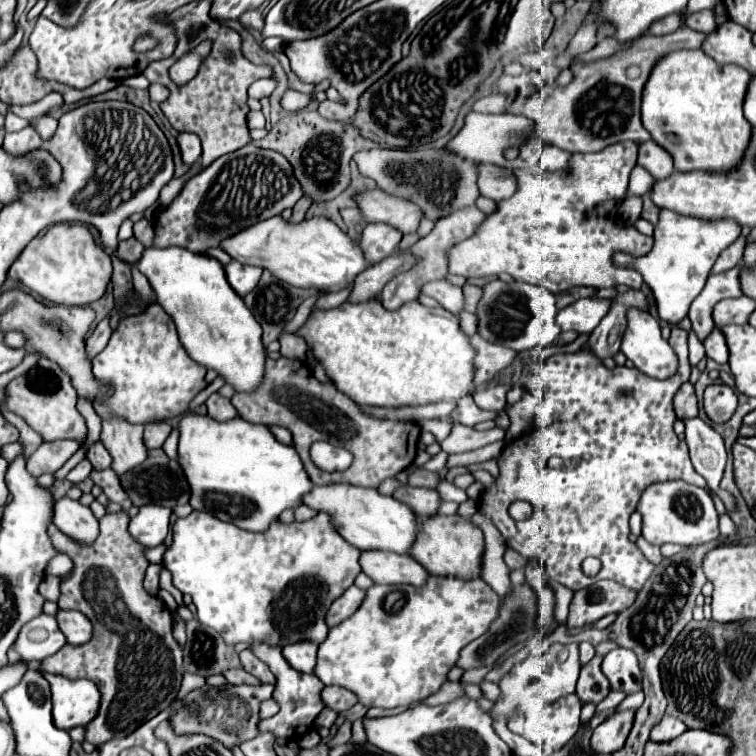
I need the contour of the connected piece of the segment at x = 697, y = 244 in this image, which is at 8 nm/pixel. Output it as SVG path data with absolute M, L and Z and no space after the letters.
M663 209L659 215L659 223L655 225L653 249L639 259L631 259L631 255L615 255L615 263L619 263L621 267L635 267L643 275L647 287L655 297L659 319L675 325L683 317L687 317L687 307L703 291L715 259L739 237L739 233L739 225L731 219L709 223Z

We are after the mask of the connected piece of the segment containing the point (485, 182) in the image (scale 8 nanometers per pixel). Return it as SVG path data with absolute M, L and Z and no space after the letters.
M479 165L477 173L479 173L479 191L483 197L501 201L511 197L517 189L515 175L509 169L497 165Z

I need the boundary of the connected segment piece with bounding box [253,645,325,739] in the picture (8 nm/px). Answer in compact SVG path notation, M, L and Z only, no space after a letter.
M255 645L253 647L253 653L265 661L271 671L275 673L277 677L277 683L275 683L275 691L273 691L273 699L277 701L279 705L279 713L269 717L269 719L263 719L259 723L259 733L273 733L275 737L283 737L283 739L299 739L303 737L303 731L309 731L311 725L315 723L315 717L321 713L321 709L325 707L323 701L321 701L321 689L325 687L315 675L305 675L305 673L299 673L295 671L287 659L283 657L281 649L279 647L267 647L267 645Z

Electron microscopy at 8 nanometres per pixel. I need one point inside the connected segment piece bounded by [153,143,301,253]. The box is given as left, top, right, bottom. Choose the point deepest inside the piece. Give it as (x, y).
(248, 186)

